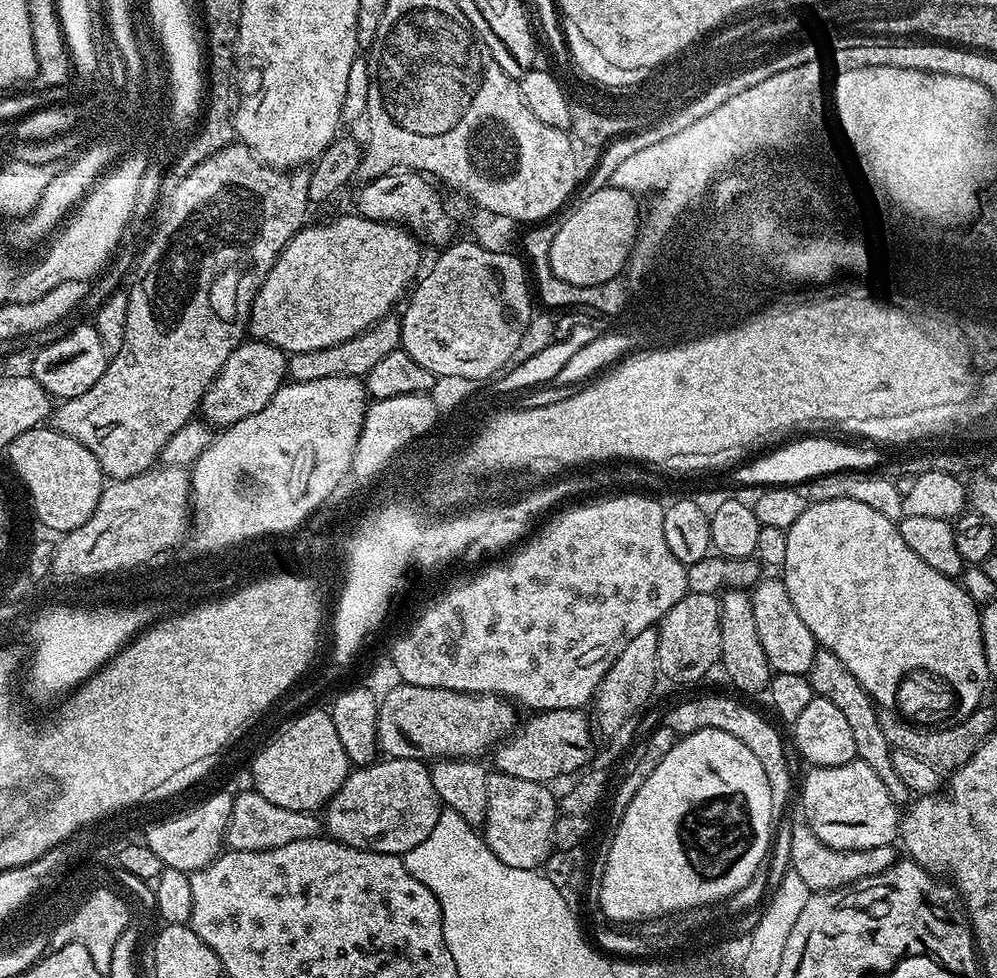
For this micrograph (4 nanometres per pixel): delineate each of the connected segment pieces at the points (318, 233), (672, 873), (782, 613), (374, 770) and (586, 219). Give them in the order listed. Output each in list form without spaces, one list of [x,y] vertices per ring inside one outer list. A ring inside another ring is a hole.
[[[355,214],[340,216],[325,224],[311,224],[296,232],[294,238],[290,238],[288,245],[278,254],[270,274],[264,276],[248,316],[247,331],[251,339],[265,340],[286,354],[338,346],[366,331],[379,320],[385,319],[396,303],[401,303],[402,297],[421,271],[421,241],[401,225],[389,224],[383,220],[367,220],[366,217]]]
[[[707,728],[692,732],[688,736],[681,736],[670,752],[662,758],[662,762],[658,763],[654,772],[646,778],[646,782],[642,783],[638,792],[634,794],[625,812],[620,815],[618,826],[611,833],[612,841],[607,841],[608,857],[604,861],[598,907],[604,911],[604,916],[608,920],[637,922],[669,916],[678,911],[690,910],[692,907],[715,905],[716,900],[727,901],[728,897],[742,890],[742,886],[749,884],[756,872],[761,871],[763,864],[760,863],[763,862],[764,855],[768,852],[768,843],[772,840],[772,820],[774,820],[774,814],[770,810],[770,782],[766,782],[766,770],[762,770],[762,762],[758,762],[758,758],[754,758],[754,753],[746,746],[742,746],[742,742],[734,738],[734,734]]]
[[[761,579],[760,583],[751,589],[750,595],[758,636],[762,642],[762,649],[766,652],[766,658],[769,659],[771,671],[807,676],[818,645],[814,634],[810,634],[810,626],[806,626],[806,622],[798,618],[798,610],[794,610],[794,602],[790,602],[790,594],[783,579]]]
[[[380,758],[349,771],[342,786],[332,795],[322,812],[322,824],[333,840],[367,852],[385,852],[400,856],[414,850],[418,842],[426,841],[442,811],[440,796],[435,792],[429,765],[423,760],[393,760]]]
[[[609,186],[589,191],[587,194],[589,196],[558,224],[554,242],[550,246],[550,266],[554,274],[562,278],[562,282],[580,287],[606,283],[624,272],[642,219],[642,208],[636,205],[637,197],[633,193]]]

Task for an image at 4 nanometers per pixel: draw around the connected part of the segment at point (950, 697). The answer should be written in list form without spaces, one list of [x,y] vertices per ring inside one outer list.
[[[912,667],[905,669],[905,672],[901,672],[897,677],[892,701],[874,702],[873,705],[879,723],[884,721],[885,717],[891,717],[892,721],[899,721],[904,728],[927,736],[936,736],[963,726],[966,718],[981,705],[981,702],[979,699],[965,698],[947,676],[940,675],[935,669]]]

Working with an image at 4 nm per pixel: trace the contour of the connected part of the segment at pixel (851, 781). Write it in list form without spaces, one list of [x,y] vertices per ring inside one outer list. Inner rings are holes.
[[[854,759],[842,766],[809,767],[807,771],[804,789],[800,792],[800,800],[804,803],[802,820],[826,846],[842,850],[870,850],[870,846],[886,846],[897,839],[901,818],[898,804],[892,800],[881,778],[878,778],[878,774],[866,762]]]

